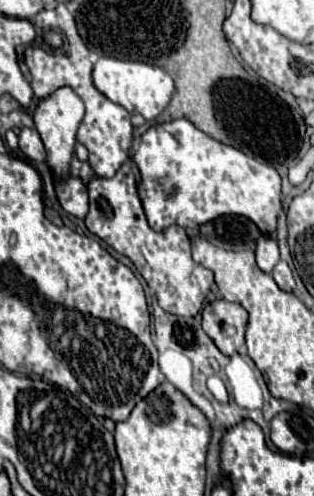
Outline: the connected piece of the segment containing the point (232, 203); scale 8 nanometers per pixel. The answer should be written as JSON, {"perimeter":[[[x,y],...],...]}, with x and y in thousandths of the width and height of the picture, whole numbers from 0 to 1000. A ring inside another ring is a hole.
{"perimeter":[[[551,242],[532,250],[506,250],[475,258],[424,310],[424,331],[436,331],[449,347],[449,363],[436,371],[436,387],[468,435],[468,448],[487,464],[519,468],[538,456],[564,452],[576,460],[634,460],[717,431],[761,431],[806,444],[838,472],[863,472],[882,460],[882,435],[901,423],[895,415],[895,359],[869,335],[838,323],[812,323],[780,315],[768,302],[717,294],[653,266],[627,262],[602,242]]]}

